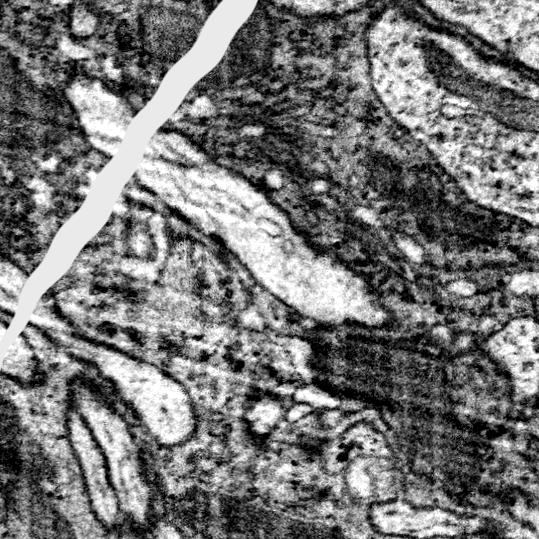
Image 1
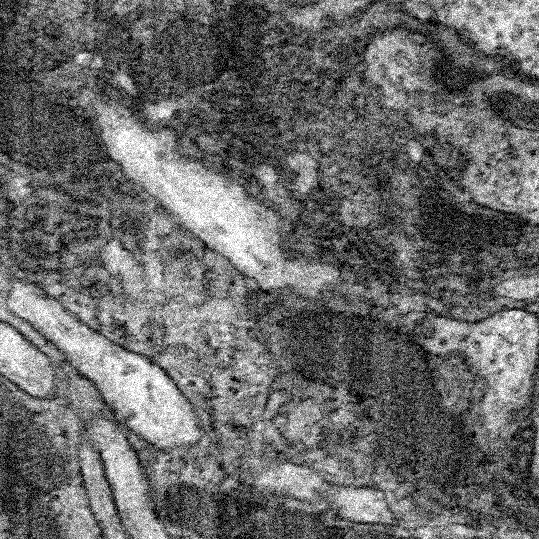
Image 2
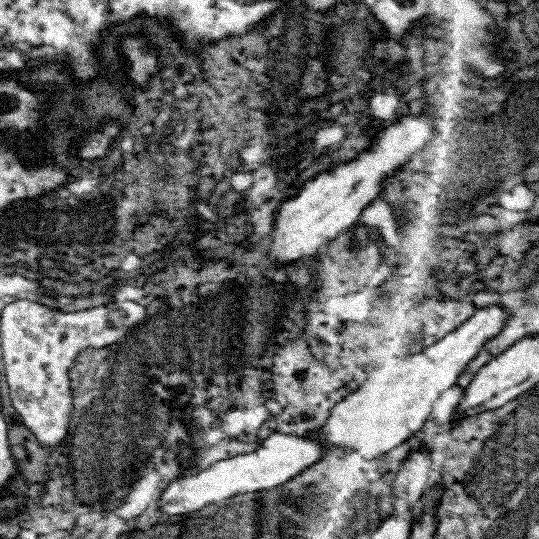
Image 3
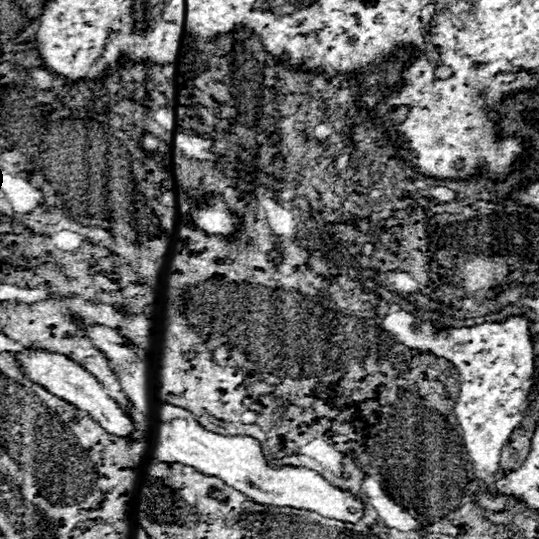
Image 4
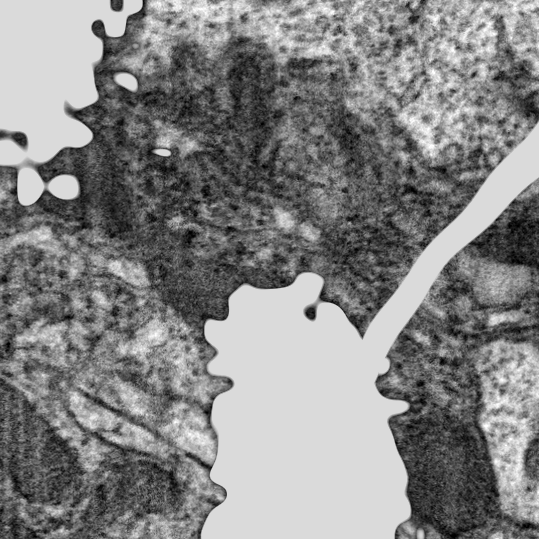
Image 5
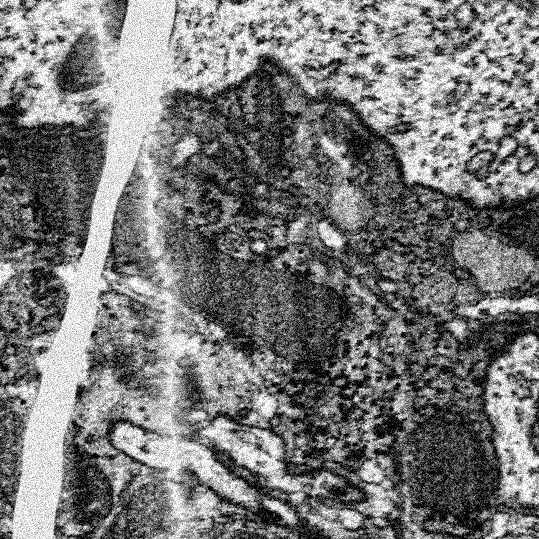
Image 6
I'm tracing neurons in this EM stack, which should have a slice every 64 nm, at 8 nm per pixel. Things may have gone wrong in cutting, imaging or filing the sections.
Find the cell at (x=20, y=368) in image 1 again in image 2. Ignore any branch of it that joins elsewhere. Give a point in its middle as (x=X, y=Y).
(x=5, y=349)

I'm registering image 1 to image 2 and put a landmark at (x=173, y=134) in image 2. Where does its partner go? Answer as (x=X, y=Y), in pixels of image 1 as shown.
(x=180, y=139)

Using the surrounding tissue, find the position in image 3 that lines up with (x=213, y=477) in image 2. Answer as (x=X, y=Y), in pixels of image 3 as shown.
(x=330, y=468)

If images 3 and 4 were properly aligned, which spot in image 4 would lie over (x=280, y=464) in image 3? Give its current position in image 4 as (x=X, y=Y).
(x=247, y=472)

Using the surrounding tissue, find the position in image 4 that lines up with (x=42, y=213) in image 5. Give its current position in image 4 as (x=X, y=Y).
(x=68, y=223)

